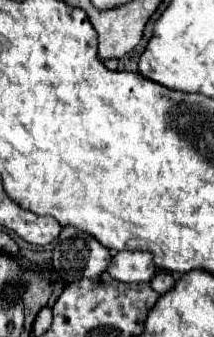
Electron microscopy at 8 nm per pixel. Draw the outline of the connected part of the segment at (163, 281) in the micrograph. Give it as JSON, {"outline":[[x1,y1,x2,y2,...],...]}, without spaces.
{"outline":[[158,271,156,275,154,275,154,279,150,281,150,287,156,291,156,293,166,293,166,291,170,291,172,289,172,285,174,285,174,277,170,275,170,273,164,273,164,271]]}

